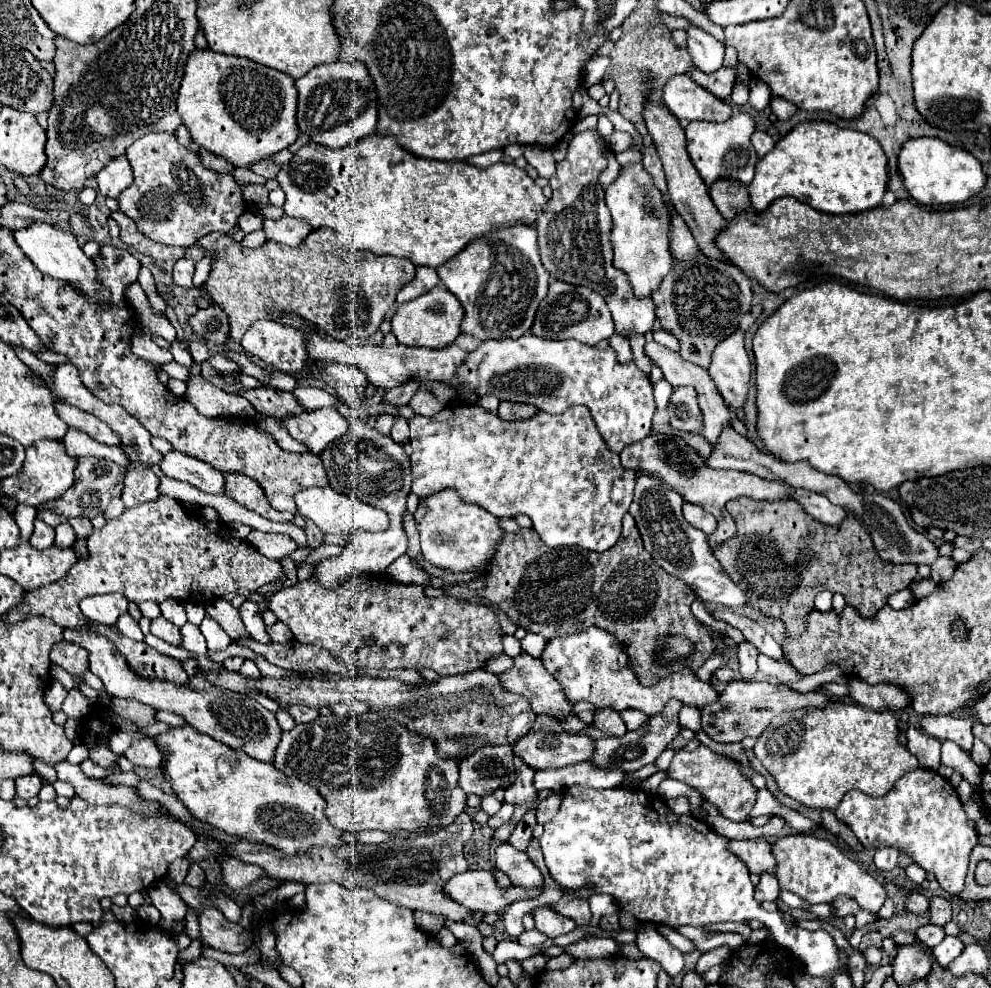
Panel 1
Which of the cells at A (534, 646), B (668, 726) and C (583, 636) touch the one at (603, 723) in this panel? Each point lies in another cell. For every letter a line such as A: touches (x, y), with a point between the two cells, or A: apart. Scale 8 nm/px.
A: apart
B: touches (615, 736)
C: touches (608, 708)

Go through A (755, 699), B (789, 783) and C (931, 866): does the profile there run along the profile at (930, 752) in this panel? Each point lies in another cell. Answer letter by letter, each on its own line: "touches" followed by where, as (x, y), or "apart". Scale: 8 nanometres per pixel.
A: apart
B: touches (913, 754)
C: touches (927, 768)

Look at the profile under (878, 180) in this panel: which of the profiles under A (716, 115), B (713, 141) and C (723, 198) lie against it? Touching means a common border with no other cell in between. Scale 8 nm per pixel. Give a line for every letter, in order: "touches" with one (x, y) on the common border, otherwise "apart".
A: apart
B: touches (754, 172)
C: touches (749, 197)

